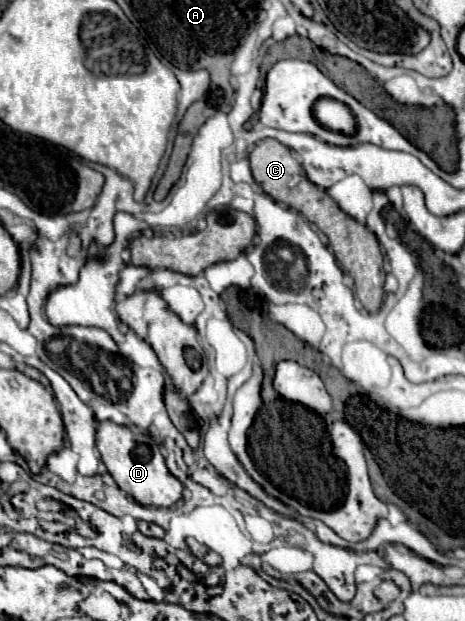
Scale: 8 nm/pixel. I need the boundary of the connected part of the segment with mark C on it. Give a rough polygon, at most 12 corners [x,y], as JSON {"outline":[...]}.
{"outline":[[276,139],[250,151],[254,181],[328,237],[376,313],[384,257],[374,233],[306,179]]}

